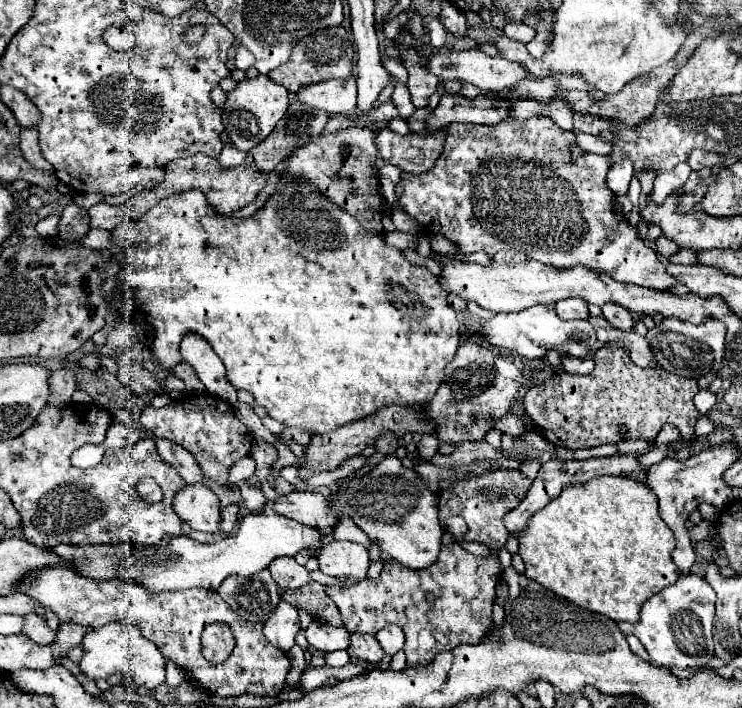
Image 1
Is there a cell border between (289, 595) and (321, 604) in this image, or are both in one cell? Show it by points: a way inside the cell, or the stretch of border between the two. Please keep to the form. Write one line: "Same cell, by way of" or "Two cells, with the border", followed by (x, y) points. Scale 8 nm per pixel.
Same cell, by way of (305, 604)

